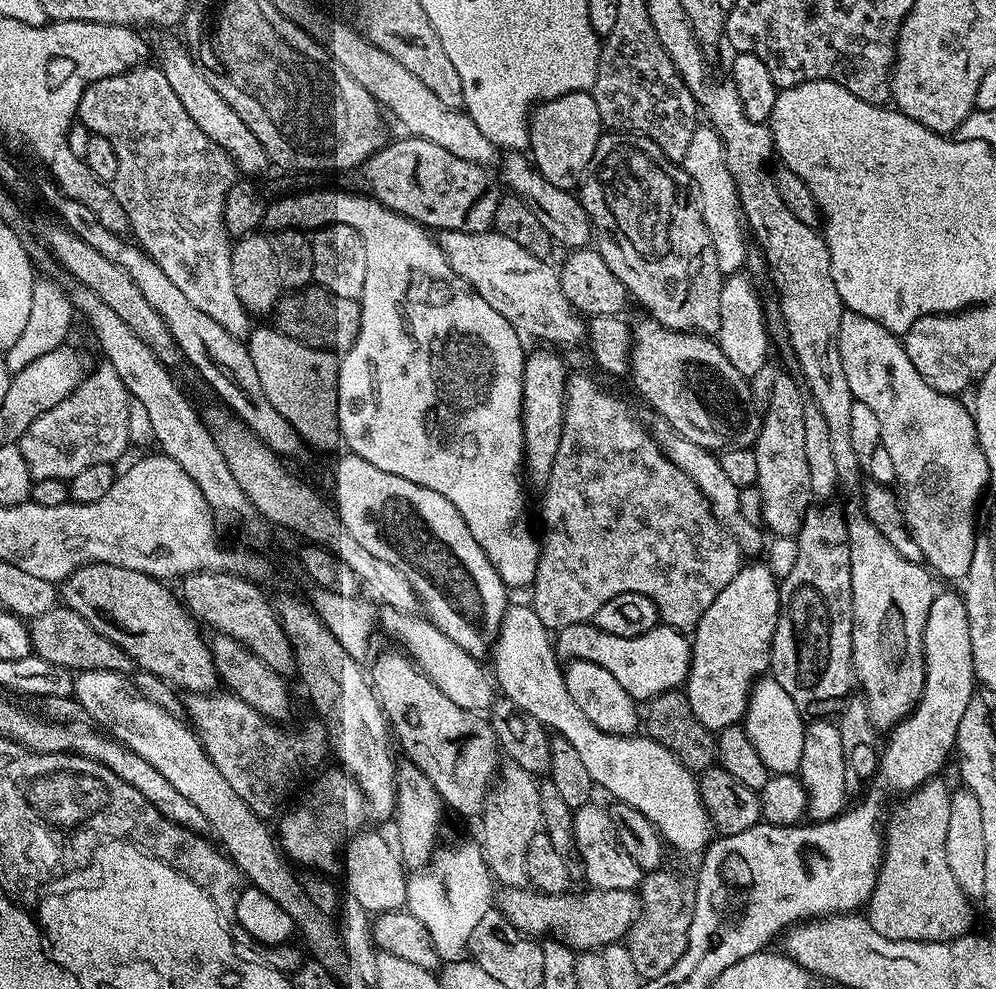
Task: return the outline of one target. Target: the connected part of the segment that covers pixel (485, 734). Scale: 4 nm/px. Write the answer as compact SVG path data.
M395 651L382 653L373 662L372 672L370 668L372 692L388 717L391 735L408 755L407 763L426 774L430 786L451 811L453 808L460 816L479 817L498 772L498 745L489 721L450 702L411 656Z

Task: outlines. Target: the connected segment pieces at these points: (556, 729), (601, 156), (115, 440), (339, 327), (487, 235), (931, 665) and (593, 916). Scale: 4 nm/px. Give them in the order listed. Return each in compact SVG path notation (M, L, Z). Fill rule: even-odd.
M513 603L505 610L491 660L496 667L494 680L502 696L545 728L566 738L578 750L578 758L582 758L597 789L605 788L613 801L634 806L634 810L644 814L660 832L665 845L673 844L680 852L703 853L713 839L714 825L700 797L697 773L647 734L615 736L598 730L578 710L578 702L570 698L550 630L542 626L538 614L527 603Z
M608 130L603 133L594 150L594 158L586 166L584 175L578 181L578 195L580 205L586 210L586 214L592 220L592 238L598 254L602 254L602 262L614 270L614 278L622 282L622 286L628 291L629 297L636 300L645 308L651 319L657 320L662 326L673 328L676 332L699 332L701 334L716 334L720 330L720 315L718 314L718 302L722 302L722 286L726 276L718 266L718 258L712 249L712 239L706 230L706 222L702 218L702 204L700 192L696 189L695 182L690 174L675 160L668 160L666 154L649 136L640 136L637 132L618 132Z
M104 362L101 368L96 368L87 373L81 382L69 396L62 398L58 406L46 410L26 430L26 434L19 440L18 447L22 458L26 460L26 466L30 468L33 481L42 478L58 478L59 480L71 480L74 474L86 470L86 466L95 466L97 462L106 462L115 465L116 459L130 448L128 441L129 413L128 404L130 397L128 387L118 378L118 370Z
M319 286L297 288L281 295L270 319L273 320L271 323L275 331L281 336L286 336L305 348L318 348L340 354L352 347L360 329L360 302L350 298L338 298L338 294L330 294Z
M446 229L439 233L438 243L446 262L450 262L450 270L454 270L454 274L465 280L478 295L486 298L486 302L490 302L490 306L498 310L510 326L514 326L521 338L533 336L540 340L536 342L550 346L565 344L568 348L585 343L585 321L566 294L562 294L557 269L547 259L530 254L530 250L522 250L518 242L495 230L463 232Z
M937 591L924 627L924 689L915 708L887 733L888 745L880 764L878 760L878 772L880 768L886 787L899 794L911 794L941 775L953 755L962 714L977 688L963 595L959 591Z
M501 887L494 896L494 908L505 916L519 932L533 938L551 936L572 947L573 951L595 951L627 937L640 913L640 898L634 890L587 889L586 894L574 892L550 895L531 887Z

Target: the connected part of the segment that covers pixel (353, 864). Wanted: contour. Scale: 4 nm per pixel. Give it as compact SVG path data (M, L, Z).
M361 830L345 843L342 849L342 869L348 883L347 895L352 896L369 914L398 912L408 902L408 876L400 853L376 832Z

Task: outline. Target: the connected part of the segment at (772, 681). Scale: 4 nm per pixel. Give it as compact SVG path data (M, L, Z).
M765 674L753 683L742 726L750 742L754 742L758 754L762 754L762 762L766 762L769 773L799 773L806 727L806 720L800 717L800 712L801 709L794 702L794 698L790 698L790 694L786 694L786 690L778 686L775 676Z

